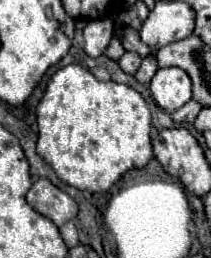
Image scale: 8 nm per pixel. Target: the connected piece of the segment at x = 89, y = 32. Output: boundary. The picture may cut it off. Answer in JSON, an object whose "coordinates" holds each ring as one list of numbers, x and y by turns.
{"coordinates":[[110,19,88,21,88,25,82,29,84,51,90,57,100,57,112,39,112,33,114,33,114,23]]}

